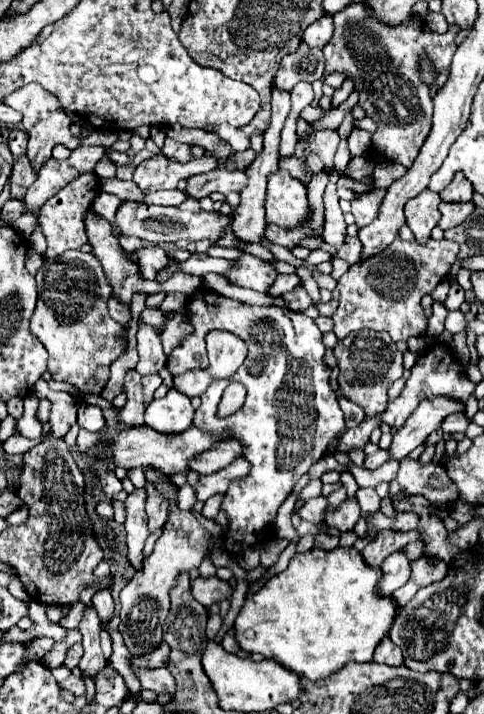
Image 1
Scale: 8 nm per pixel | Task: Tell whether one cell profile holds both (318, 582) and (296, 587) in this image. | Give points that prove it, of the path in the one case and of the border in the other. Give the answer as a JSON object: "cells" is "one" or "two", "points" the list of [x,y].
{"cells":"one","points":[[307,582]]}

